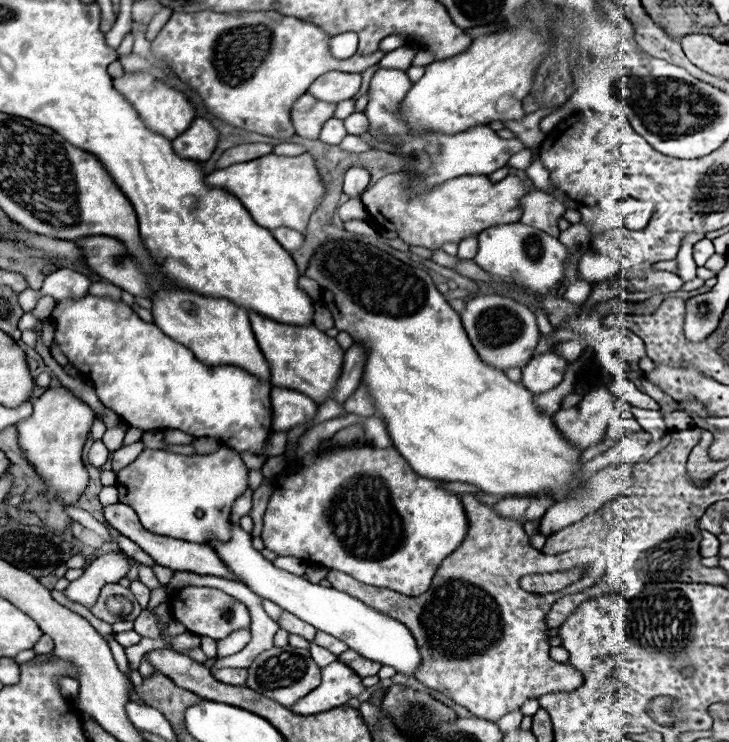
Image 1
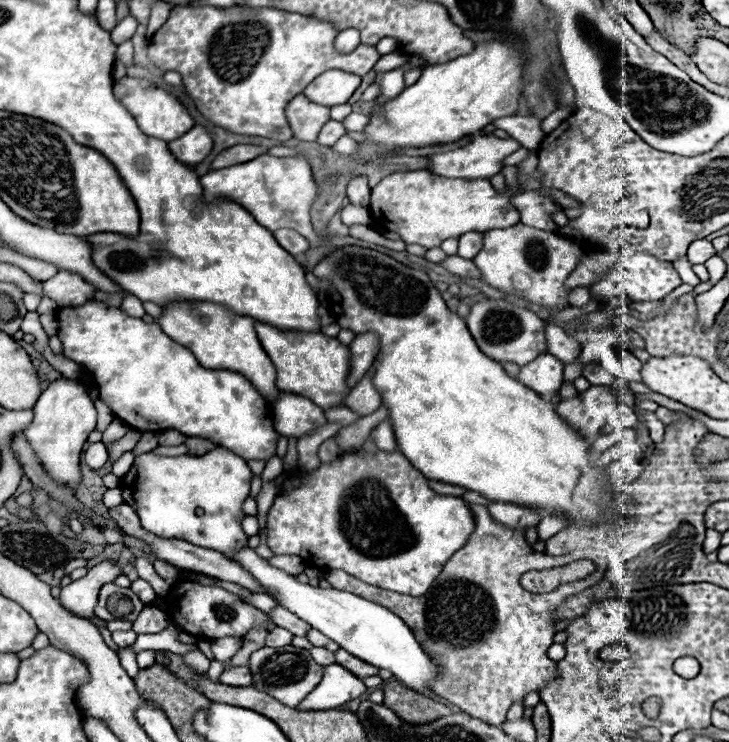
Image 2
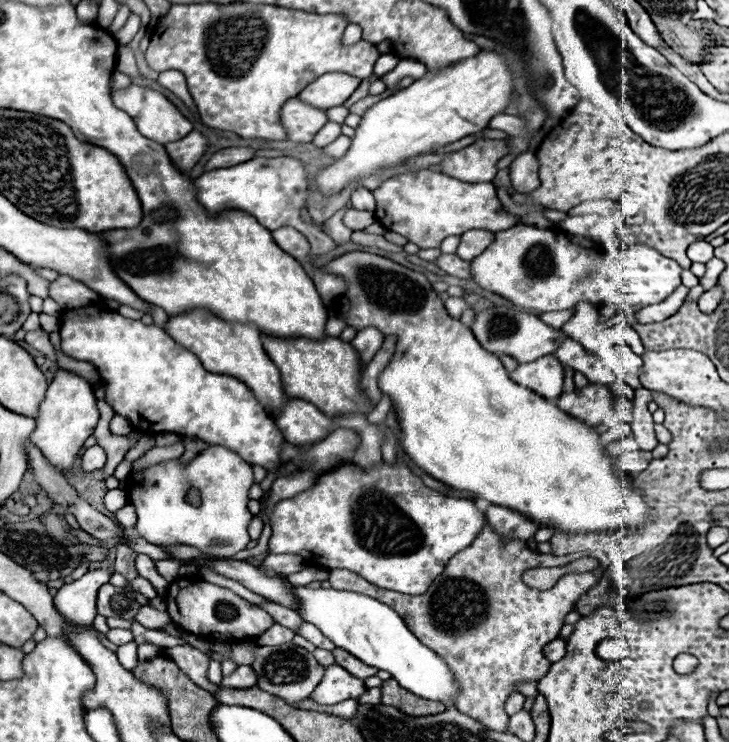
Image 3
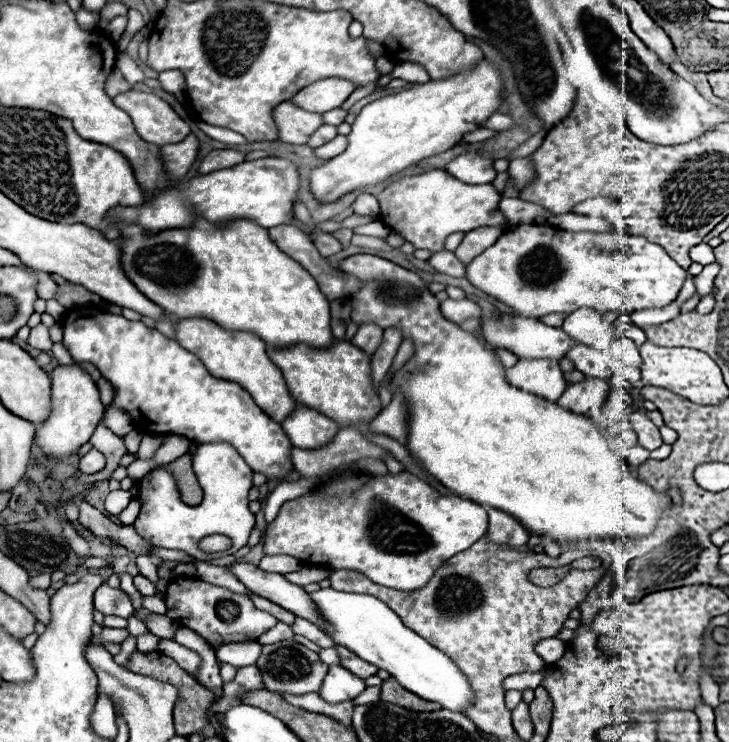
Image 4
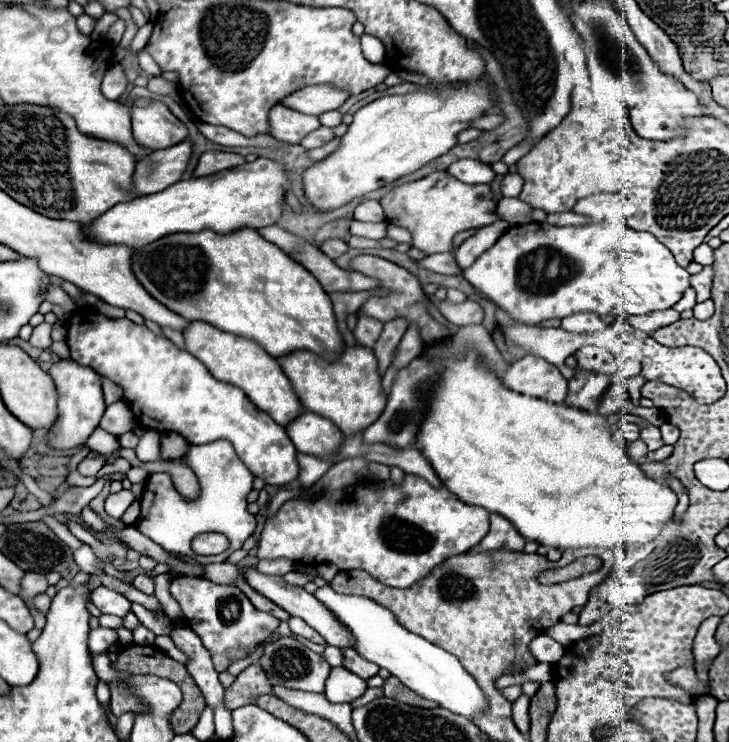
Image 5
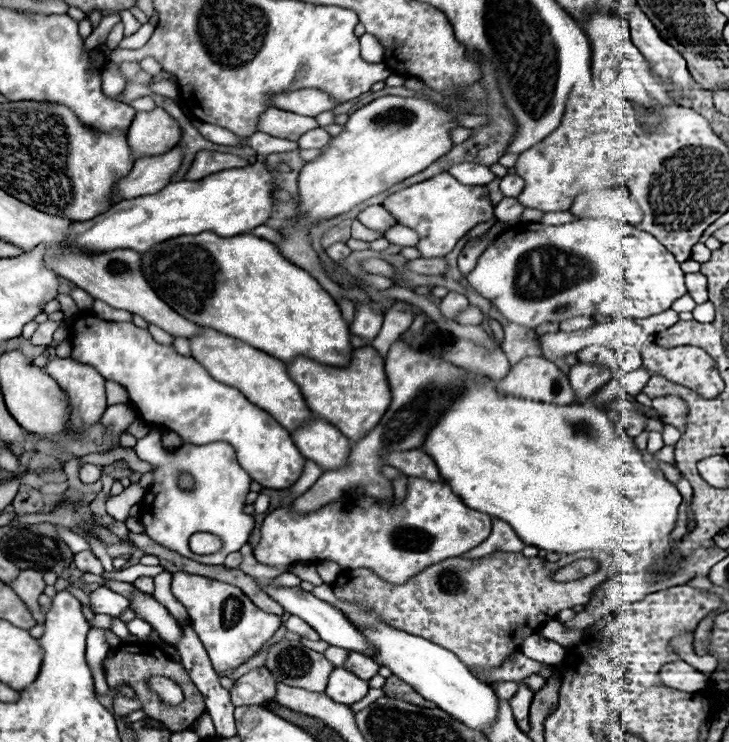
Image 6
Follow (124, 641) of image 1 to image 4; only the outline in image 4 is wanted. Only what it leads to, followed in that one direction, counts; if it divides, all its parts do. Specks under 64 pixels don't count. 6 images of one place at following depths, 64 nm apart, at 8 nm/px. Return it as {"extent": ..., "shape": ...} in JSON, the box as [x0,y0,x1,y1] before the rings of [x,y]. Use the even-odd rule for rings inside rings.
{"extent":[94,628,128,646],"shape":[[[104,628],[100,638],[94,638],[94,642],[100,646],[102,642],[114,642],[114,644],[122,644],[128,638],[128,630],[120,630],[120,628]]]}

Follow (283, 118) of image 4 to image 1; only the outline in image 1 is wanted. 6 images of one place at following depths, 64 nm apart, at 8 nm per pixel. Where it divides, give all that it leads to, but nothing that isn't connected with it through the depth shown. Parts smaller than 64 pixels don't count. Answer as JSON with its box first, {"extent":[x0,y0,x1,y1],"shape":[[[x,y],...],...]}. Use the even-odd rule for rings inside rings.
{"extent":[292,94,336,140],"shape":[[[304,94],[292,106],[292,122],[298,136],[316,140],[324,122],[336,112],[336,104],[316,100],[312,94]]]}

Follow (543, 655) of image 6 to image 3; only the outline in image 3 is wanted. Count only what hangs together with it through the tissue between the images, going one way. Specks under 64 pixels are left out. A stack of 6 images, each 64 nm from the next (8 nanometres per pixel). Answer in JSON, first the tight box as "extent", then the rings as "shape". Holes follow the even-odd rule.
{"extent":[544,638,566,662],"shape":[[[560,638],[552,640],[548,646],[544,646],[544,654],[548,656],[550,662],[558,662],[558,660],[564,658],[564,654],[566,654],[566,642],[560,640]]]}

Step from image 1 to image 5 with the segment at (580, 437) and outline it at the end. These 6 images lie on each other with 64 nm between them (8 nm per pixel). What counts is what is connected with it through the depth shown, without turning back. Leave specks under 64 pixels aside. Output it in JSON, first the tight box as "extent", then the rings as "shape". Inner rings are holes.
{"extent":[564,370,612,412],"shape":[[[578,370],[578,374],[568,382],[568,396],[564,404],[586,412],[596,412],[598,402],[602,394],[608,390],[610,382],[612,380],[606,374],[588,374],[584,370]]]}

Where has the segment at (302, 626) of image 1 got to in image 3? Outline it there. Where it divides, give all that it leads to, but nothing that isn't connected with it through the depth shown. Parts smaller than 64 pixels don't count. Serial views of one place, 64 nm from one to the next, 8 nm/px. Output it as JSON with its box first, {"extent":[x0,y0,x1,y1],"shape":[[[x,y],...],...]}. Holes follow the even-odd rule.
{"extent":[262,602,302,632],"shape":[[[272,602],[264,604],[262,608],[274,618],[276,624],[282,624],[282,626],[294,630],[294,632],[302,626],[302,618],[300,618],[292,608],[284,608],[284,606],[280,606],[280,604],[272,604]]]}

